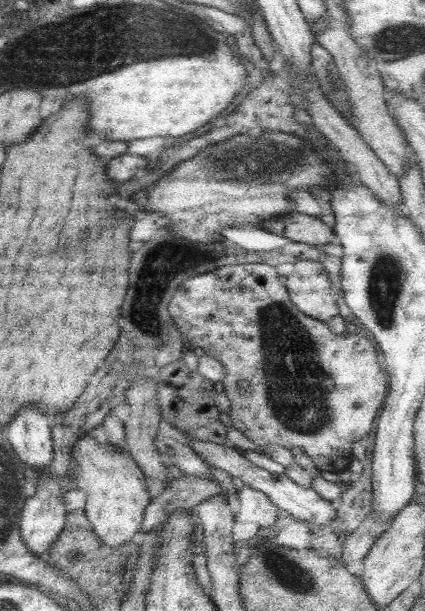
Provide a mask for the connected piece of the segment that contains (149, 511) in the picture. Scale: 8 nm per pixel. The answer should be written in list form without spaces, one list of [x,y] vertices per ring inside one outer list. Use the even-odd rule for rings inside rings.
[[[186,476],[171,479],[164,492],[153,497],[145,508],[141,532],[149,532],[155,525],[163,522],[176,510],[193,509],[199,503],[208,500],[210,496],[222,494],[221,488],[213,478]]]

